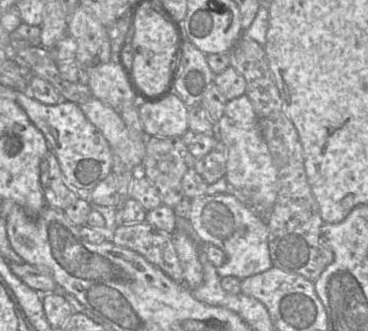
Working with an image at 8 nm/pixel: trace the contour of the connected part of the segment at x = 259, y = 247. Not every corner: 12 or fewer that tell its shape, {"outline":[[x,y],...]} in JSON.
{"outline":[[233,193],[190,199],[188,221],[219,247],[222,277],[273,267],[267,222]]}

